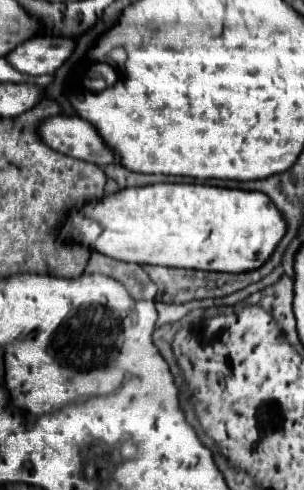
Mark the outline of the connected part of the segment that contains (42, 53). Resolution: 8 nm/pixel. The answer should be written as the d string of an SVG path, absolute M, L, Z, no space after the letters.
M35 35L5 55L7 63L27 75L53 75L73 53L75 41L59 35Z

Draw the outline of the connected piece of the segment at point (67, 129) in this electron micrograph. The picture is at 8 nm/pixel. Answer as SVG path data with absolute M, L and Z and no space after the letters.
M53 115L43 119L37 127L37 135L41 141L55 151L77 157L81 161L89 161L95 165L115 163L115 155L111 149L101 141L95 127L81 117L69 115Z

